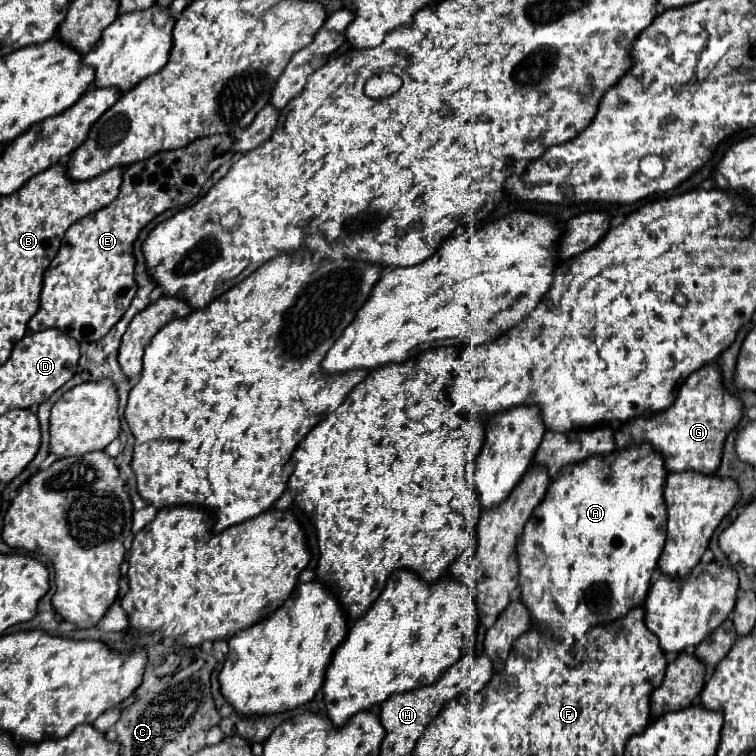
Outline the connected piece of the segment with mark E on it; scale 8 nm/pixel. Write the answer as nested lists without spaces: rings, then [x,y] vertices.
[[[211,135],[201,137],[197,141],[191,141],[189,145],[165,153],[157,153],[149,157],[149,161],[137,161],[129,165],[123,173],[121,191],[115,197],[113,203],[107,207],[79,219],[73,223],[63,239],[63,245],[55,259],[51,261],[45,279],[43,279],[43,291],[41,291],[41,307],[31,317],[29,329],[41,331],[49,327],[63,329],[69,337],[77,341],[99,341],[109,329],[123,317],[123,313],[129,309],[135,293],[137,293],[137,281],[135,281],[135,255],[133,255],[133,241],[137,239],[139,231],[153,221],[159,213],[175,207],[185,205],[191,199],[195,199],[203,187],[203,183],[227,161],[233,159],[233,137],[231,135]]]

